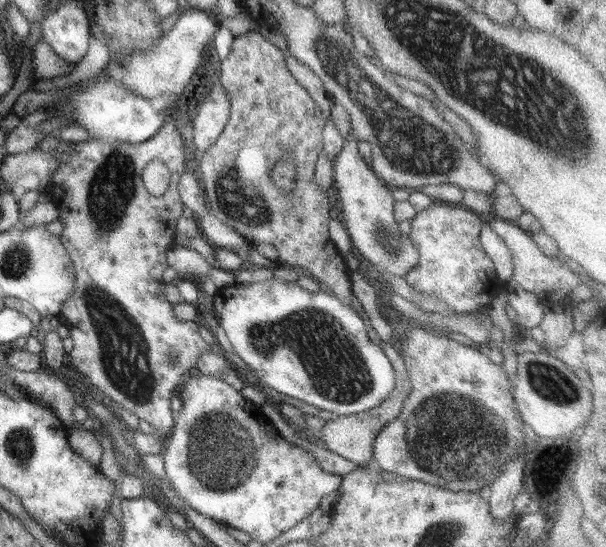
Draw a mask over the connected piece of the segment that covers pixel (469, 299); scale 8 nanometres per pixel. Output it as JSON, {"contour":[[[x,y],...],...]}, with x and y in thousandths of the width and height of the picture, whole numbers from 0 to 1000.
{"contour":[[[718,369],[662,410],[658,419],[685,442],[691,457],[688,484],[667,503],[691,541],[691,550],[701,539],[718,539],[739,558],[741,572],[754,574],[792,572],[809,565],[815,545],[835,519],[820,506],[812,473],[794,448],[799,399],[761,375]]]}

